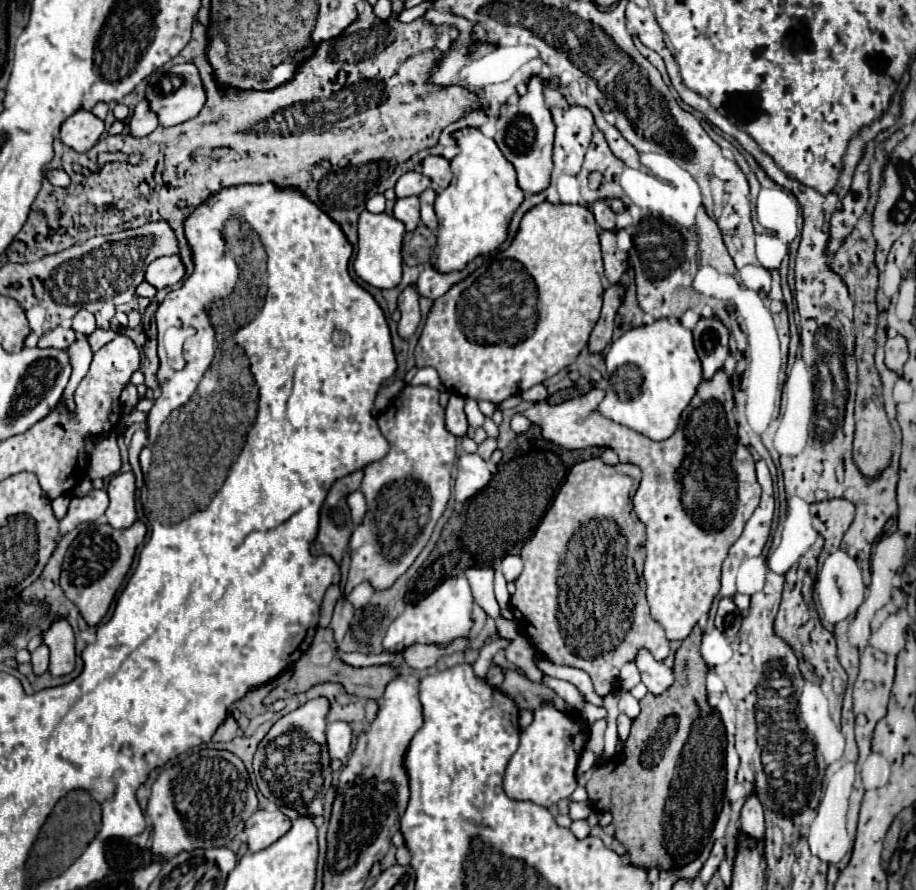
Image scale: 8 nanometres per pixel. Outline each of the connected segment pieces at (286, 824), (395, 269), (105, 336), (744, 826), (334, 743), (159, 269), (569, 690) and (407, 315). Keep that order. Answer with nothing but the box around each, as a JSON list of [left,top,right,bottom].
[[246,809,292,851],[354,211,404,289],[88,329,116,351],[740,795,764,847],[326,721,352,759],[144,255,184,289],[544,677,584,711],[398,285,420,339]]

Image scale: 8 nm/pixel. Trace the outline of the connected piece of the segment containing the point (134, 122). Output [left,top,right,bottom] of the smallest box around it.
[128,101,158,137]

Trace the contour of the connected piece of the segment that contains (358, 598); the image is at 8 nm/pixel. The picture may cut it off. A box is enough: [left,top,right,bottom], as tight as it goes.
[348,581,374,609]

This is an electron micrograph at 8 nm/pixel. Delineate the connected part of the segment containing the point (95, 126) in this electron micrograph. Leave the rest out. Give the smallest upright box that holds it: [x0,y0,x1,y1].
[60,109,104,151]

